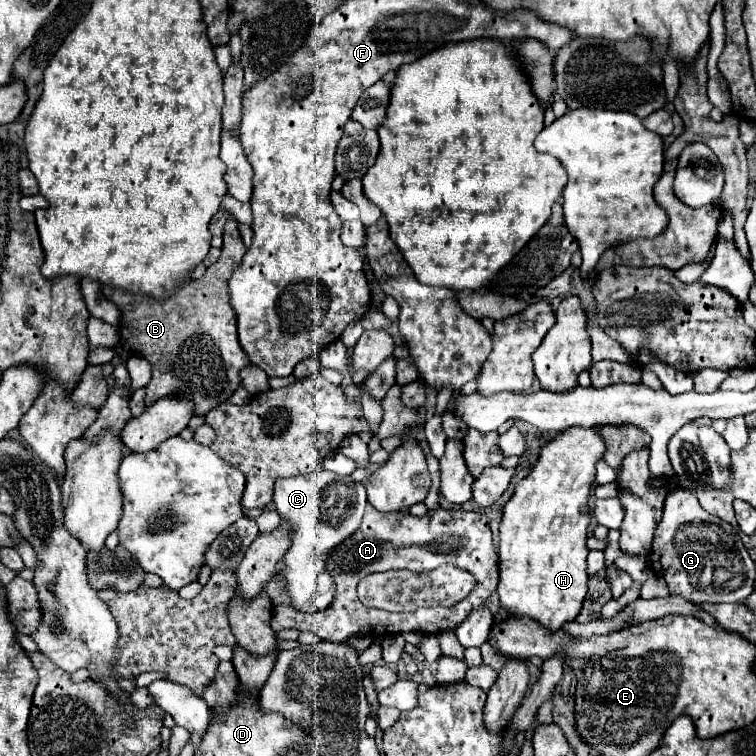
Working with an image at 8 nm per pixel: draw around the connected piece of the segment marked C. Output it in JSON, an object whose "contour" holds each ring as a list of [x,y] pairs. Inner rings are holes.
{"contour":[[[323,469],[309,475],[277,479],[273,503],[279,515],[295,527],[293,545],[285,553],[283,567],[279,571],[287,579],[291,605],[305,613],[323,611],[331,605],[335,595],[335,583],[327,571],[327,555],[335,545],[359,529],[363,509],[367,505],[365,487],[355,483],[349,475],[341,477]]]}

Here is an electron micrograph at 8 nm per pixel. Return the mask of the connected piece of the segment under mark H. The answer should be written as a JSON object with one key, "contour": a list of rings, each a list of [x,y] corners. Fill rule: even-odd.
{"contour":[[[569,427],[551,439],[539,453],[531,473],[517,483],[513,497],[503,507],[501,519],[501,547],[499,547],[499,599],[501,607],[515,615],[527,615],[537,619],[543,627],[557,631],[563,623],[573,621],[583,605],[587,593],[587,527],[591,523],[589,495],[591,483],[595,481],[595,465],[603,459],[605,439],[601,433],[581,427]]]}

